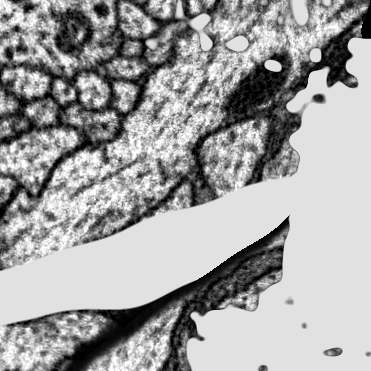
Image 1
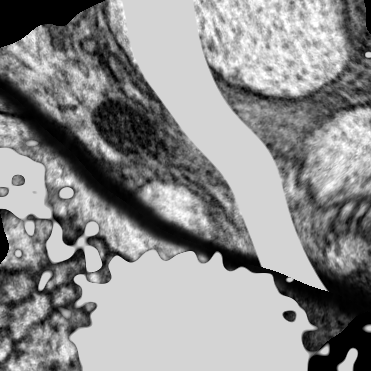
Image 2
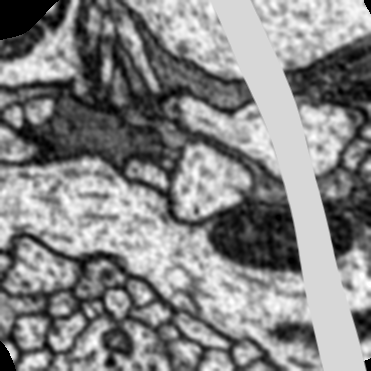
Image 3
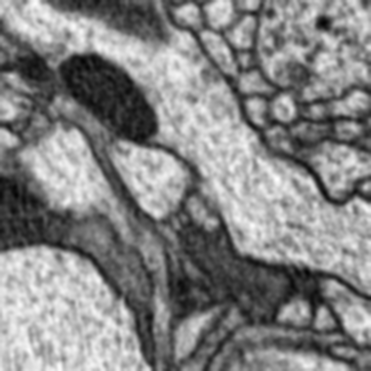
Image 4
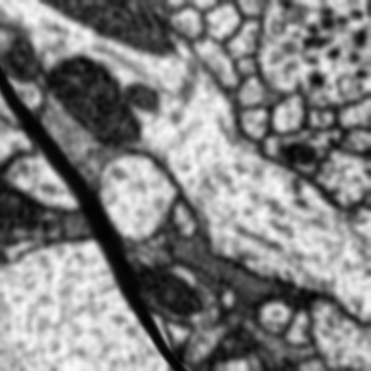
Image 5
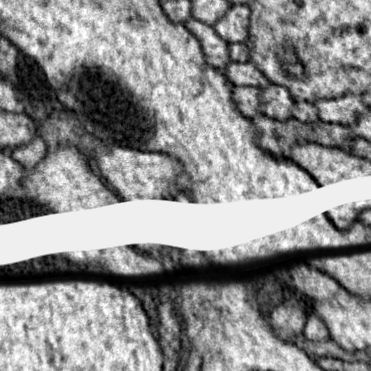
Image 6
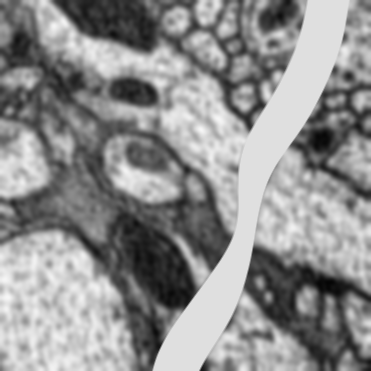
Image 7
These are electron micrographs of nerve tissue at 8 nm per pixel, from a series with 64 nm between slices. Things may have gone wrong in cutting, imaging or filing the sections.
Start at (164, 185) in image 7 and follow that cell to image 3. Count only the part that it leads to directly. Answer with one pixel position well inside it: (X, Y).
(199, 182)

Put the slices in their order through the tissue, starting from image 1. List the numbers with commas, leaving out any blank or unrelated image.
1, 6, 3, 4, 5, 2, 7

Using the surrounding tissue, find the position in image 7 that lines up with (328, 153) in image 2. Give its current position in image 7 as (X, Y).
(40, 166)

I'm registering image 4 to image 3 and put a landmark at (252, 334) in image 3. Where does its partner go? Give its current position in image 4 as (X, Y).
(168, 27)

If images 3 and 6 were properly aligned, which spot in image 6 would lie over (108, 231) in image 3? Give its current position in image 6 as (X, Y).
(257, 180)

